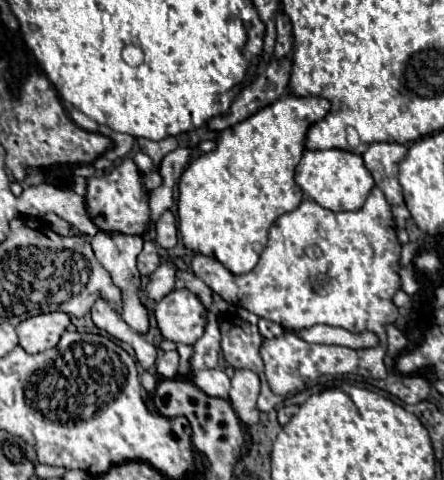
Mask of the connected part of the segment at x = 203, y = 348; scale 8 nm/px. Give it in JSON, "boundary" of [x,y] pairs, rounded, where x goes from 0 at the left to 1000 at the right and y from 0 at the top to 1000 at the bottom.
{"boundary":[[[468,652],[468,673],[459,685],[459,698],[437,715],[432,765],[437,769],[486,765],[491,744],[495,744],[495,715],[500,715],[500,698],[491,685],[491,660],[482,652]]]}

